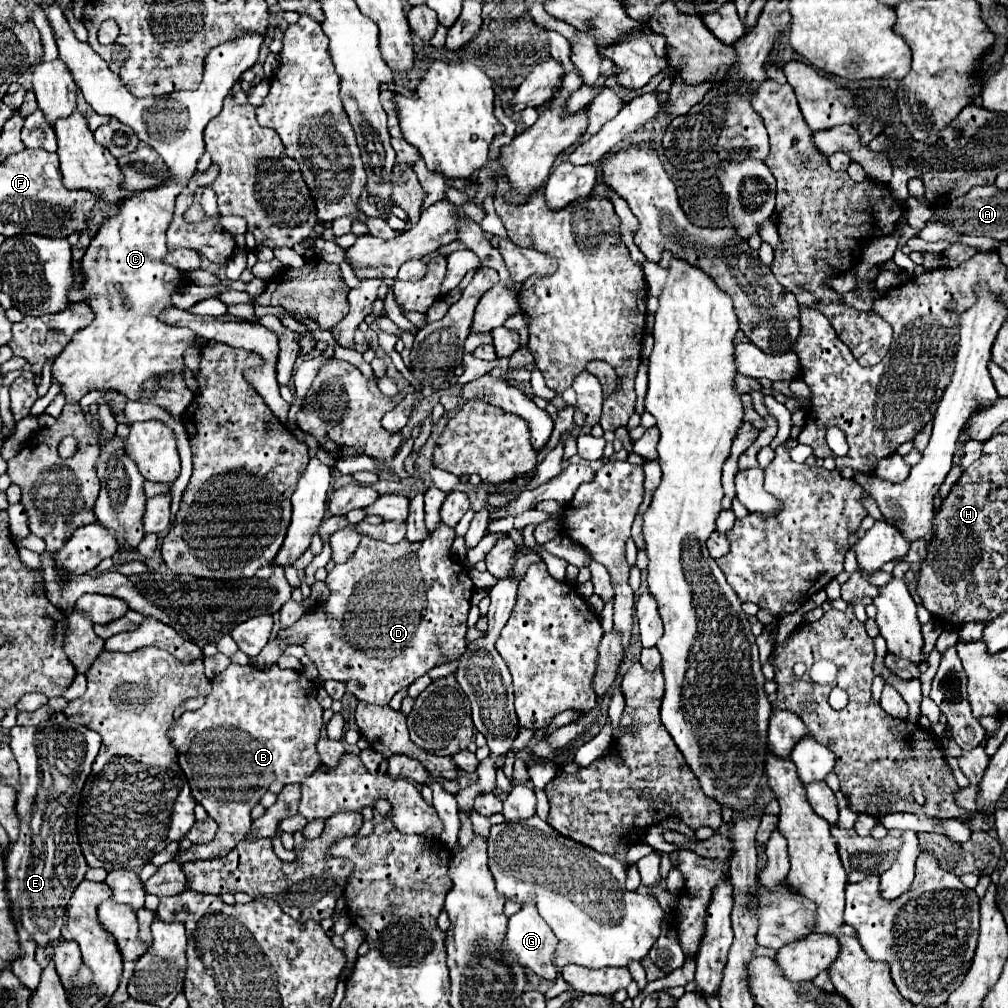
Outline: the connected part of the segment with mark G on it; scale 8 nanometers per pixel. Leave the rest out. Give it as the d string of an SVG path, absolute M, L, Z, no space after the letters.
M532 901L526 903L516 915L510 917L504 945L516 957L516 963L522 965L522 969L530 969L530 971L538 973L538 976L547 980L557 978L555 966L552 965L552 957L554 957L554 949L556 949L556 935L546 925L546 921L538 915L538 911L536 911Z

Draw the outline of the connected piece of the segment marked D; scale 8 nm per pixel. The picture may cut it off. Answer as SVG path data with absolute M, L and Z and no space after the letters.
M442 521L438 523L438 527L434 531L428 531L426 539L418 541L418 543L410 543L408 539L396 543L396 545L390 545L386 541L376 541L374 537L368 537L368 535L362 535L362 541L358 545L358 549L350 555L350 559L346 563L338 563L334 565L334 569L330 571L328 579L326 579L326 585L330 589L330 595L328 599L316 607L314 611L308 611L304 613L296 625L288 627L288 629L280 629L278 631L278 639L286 639L290 635L296 635L296 633L304 633L306 639L302 643L302 647L306 649L306 655L318 665L320 669L320 677L322 679L336 679L336 681L342 681L346 683L346 691L352 693L354 697L358 697L360 701L364 703L376 703L376 705L388 705L390 699L394 697L394 693L398 693L402 687L408 687L410 683L414 683L418 677L422 677L424 673L428 673L428 669L436 667L438 665L438 657L444 655L448 661L460 657L466 649L466 617L468 617L468 609L470 609L470 597L472 597L472 591L474 591L474 583L472 579L468 577L468 571L464 569L462 563L454 561L452 555L450 555L450 547L452 547L452 541L456 537L456 531L454 527L448 527L444 525Z

